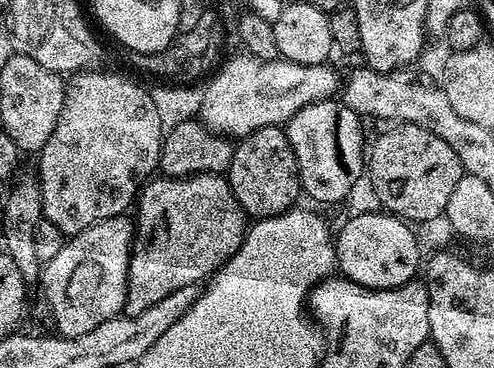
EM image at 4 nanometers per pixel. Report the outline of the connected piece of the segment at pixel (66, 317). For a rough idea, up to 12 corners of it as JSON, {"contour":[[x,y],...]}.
{"contour":[[127,215],[71,235],[40,271],[61,335],[124,308]]}

